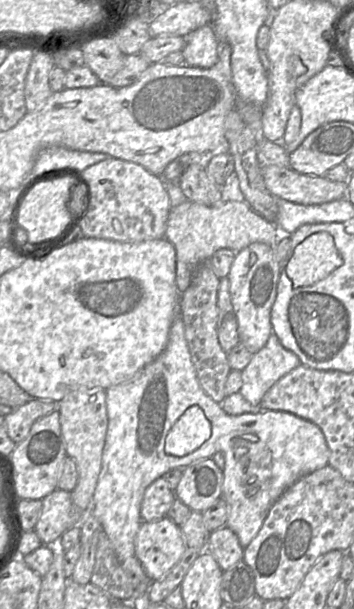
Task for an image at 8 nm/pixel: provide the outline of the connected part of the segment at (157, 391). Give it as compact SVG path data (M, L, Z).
M178 315L173 321L173 324L170 328L167 345L162 353L151 363L147 364L133 379L106 390L106 407L108 425L102 453L101 471L93 495L91 511L100 522L102 531L109 538L119 561L136 557L135 536L141 523L143 522L140 516L140 508L146 488L156 479L162 477L165 473L172 469L185 468L195 462L212 458L216 452L224 453L225 468L222 498L225 500L228 506L228 519L226 525L238 536L240 544L245 549L256 537L272 505L281 497L281 495L297 480L327 466L329 462L329 447L322 430L316 424L292 413L277 410L252 410L251 412L237 416L229 415L222 409L220 403L215 402L210 396L208 396L198 381L196 369L192 362L188 344L185 339L183 320L180 315Z

